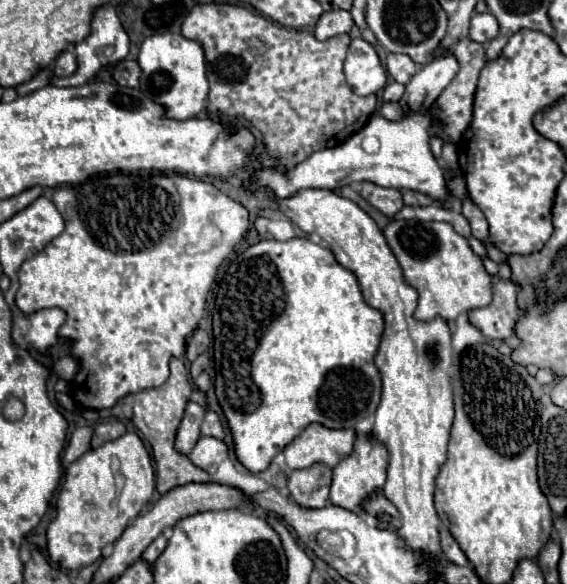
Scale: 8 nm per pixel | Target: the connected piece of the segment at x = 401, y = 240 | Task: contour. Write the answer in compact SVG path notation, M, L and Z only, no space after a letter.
M396 221L384 227L384 237L402 267L408 285L418 291L418 307L414 317L430 321L442 317L446 321L458 319L476 307L486 307L492 301L492 279L486 273L482 259L474 255L468 241L454 231L448 223L422 223L422 221Z

